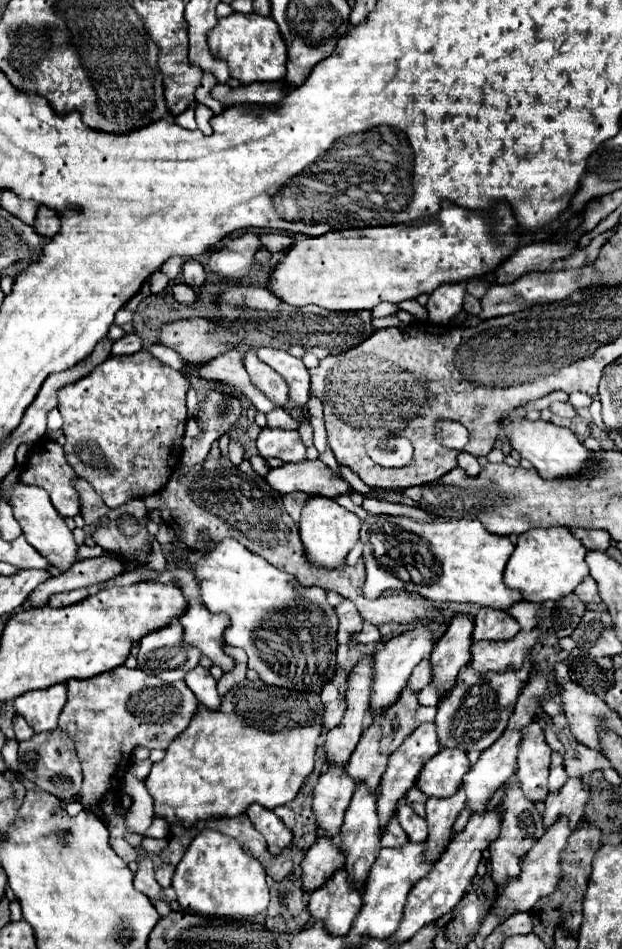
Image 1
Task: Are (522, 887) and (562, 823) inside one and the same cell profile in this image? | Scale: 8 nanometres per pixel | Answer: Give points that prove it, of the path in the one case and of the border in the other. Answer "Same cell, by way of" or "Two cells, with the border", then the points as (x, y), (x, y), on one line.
Same cell, by way of (545, 858)

